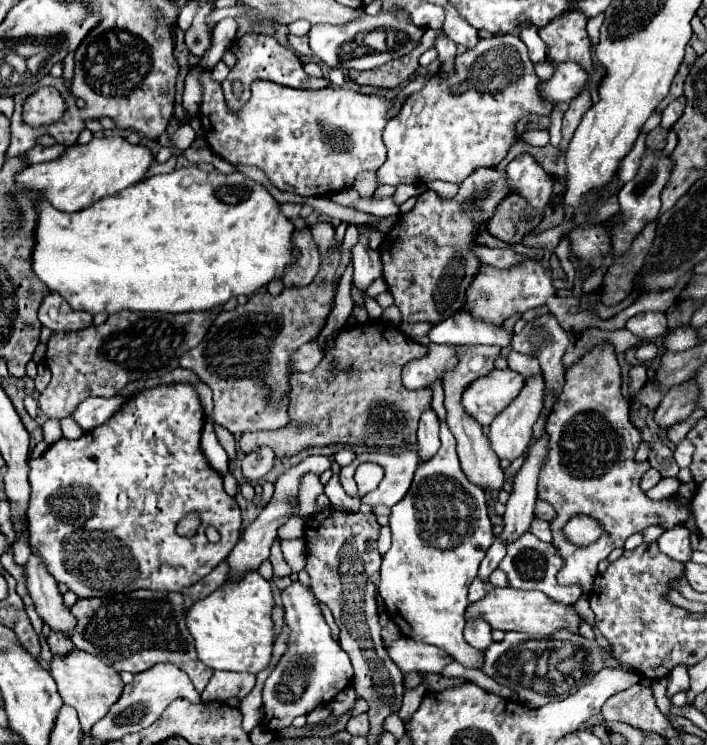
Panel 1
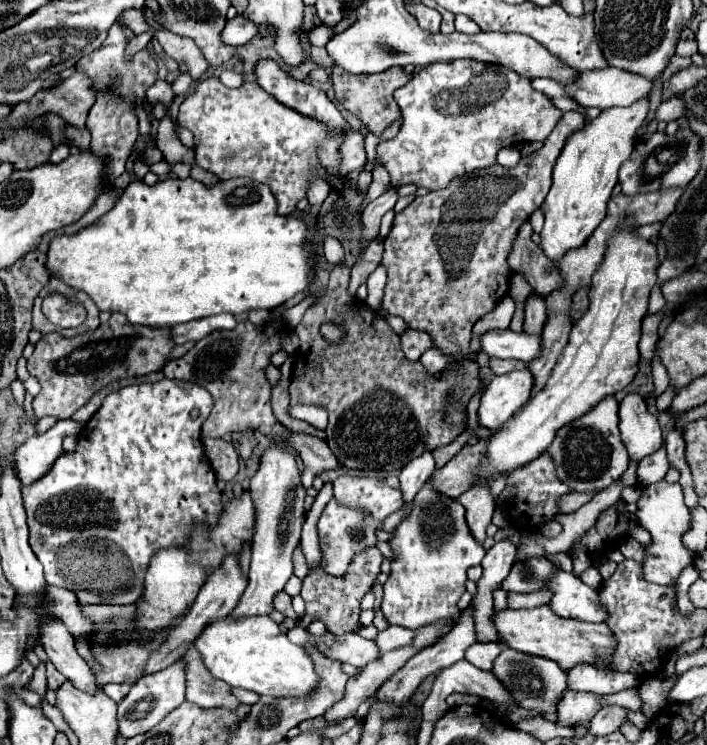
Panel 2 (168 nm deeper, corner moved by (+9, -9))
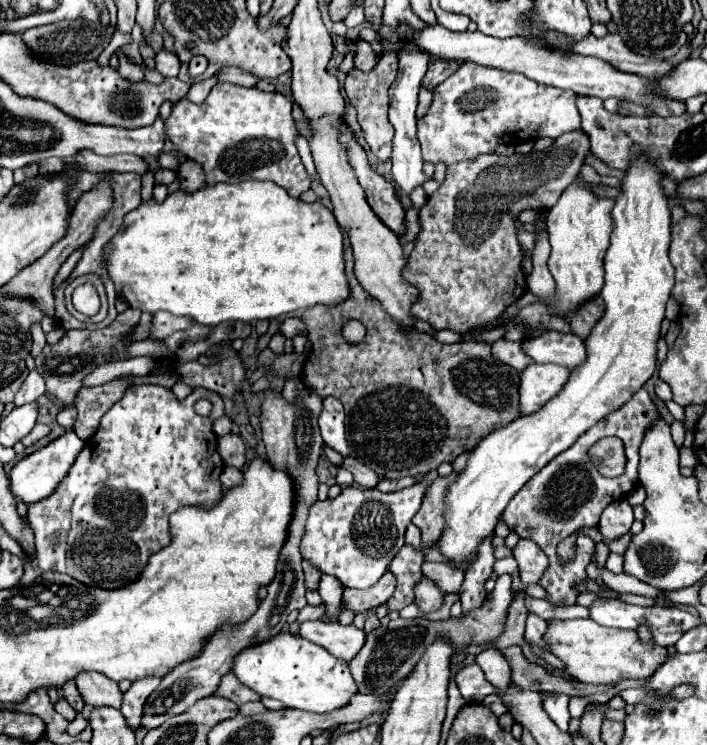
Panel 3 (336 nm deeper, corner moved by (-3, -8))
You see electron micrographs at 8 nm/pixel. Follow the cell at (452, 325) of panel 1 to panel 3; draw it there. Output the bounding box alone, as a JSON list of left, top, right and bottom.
[522,332,586,368]

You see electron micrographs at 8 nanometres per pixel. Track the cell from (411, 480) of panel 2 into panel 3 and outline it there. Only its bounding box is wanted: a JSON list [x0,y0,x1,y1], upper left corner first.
[300,472,438,590]

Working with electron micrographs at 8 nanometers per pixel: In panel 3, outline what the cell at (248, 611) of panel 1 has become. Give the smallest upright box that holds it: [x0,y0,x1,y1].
[232,632,358,714]

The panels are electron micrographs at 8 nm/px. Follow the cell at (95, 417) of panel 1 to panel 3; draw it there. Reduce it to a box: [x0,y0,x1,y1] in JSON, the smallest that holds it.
[10,430,84,504]

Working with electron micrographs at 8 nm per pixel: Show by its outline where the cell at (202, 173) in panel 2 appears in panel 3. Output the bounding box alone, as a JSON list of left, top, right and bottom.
[178,160,204,192]

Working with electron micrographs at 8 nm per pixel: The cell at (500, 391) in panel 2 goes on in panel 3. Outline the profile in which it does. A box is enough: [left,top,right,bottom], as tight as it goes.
[520,362,570,414]

